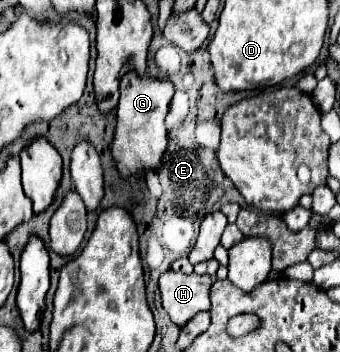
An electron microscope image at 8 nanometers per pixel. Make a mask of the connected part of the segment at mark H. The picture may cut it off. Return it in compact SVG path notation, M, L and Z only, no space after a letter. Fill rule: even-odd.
M164 272L160 276L160 296L170 320L184 326L194 314L210 310L210 286L210 276Z

